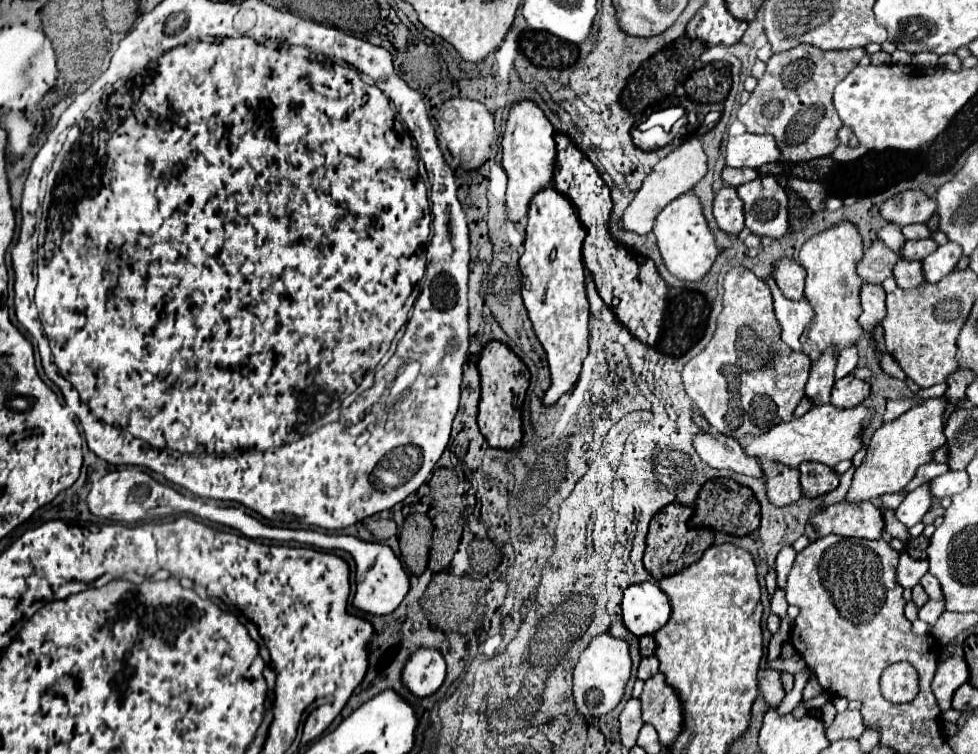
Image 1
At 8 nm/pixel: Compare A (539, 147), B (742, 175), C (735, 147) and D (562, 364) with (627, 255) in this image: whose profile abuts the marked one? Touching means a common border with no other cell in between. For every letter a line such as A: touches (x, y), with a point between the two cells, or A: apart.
A: touches (554, 156)
B: apart
C: apart
D: touches (581, 224)

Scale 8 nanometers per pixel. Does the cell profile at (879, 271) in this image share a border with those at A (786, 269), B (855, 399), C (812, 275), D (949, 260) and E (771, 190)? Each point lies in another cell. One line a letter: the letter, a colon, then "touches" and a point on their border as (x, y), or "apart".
A: apart
B: apart
C: touches (857, 267)
D: apart
E: apart

